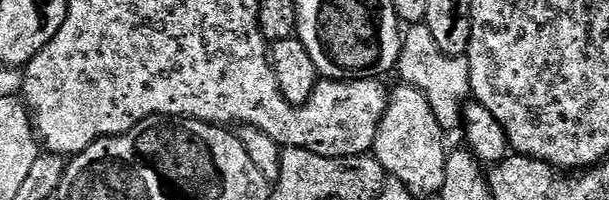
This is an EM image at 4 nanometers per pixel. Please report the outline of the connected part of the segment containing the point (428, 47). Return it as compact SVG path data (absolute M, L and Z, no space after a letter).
M413 24L404 31L401 40L401 59L397 62L396 73L401 74L400 81L407 86L414 86L427 98L435 120L447 132L453 132L461 126L461 110L470 101L469 60L462 56L447 56L435 44L435 36L431 36L429 27L424 24Z

